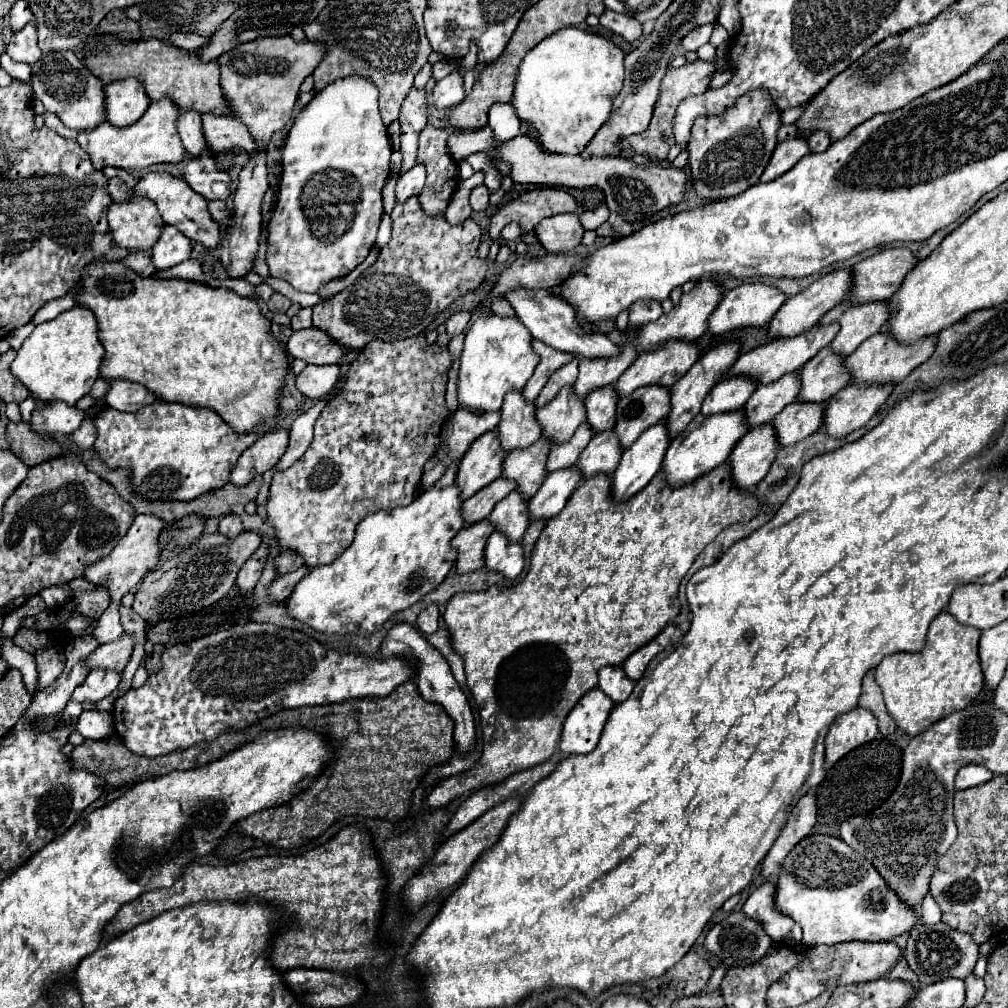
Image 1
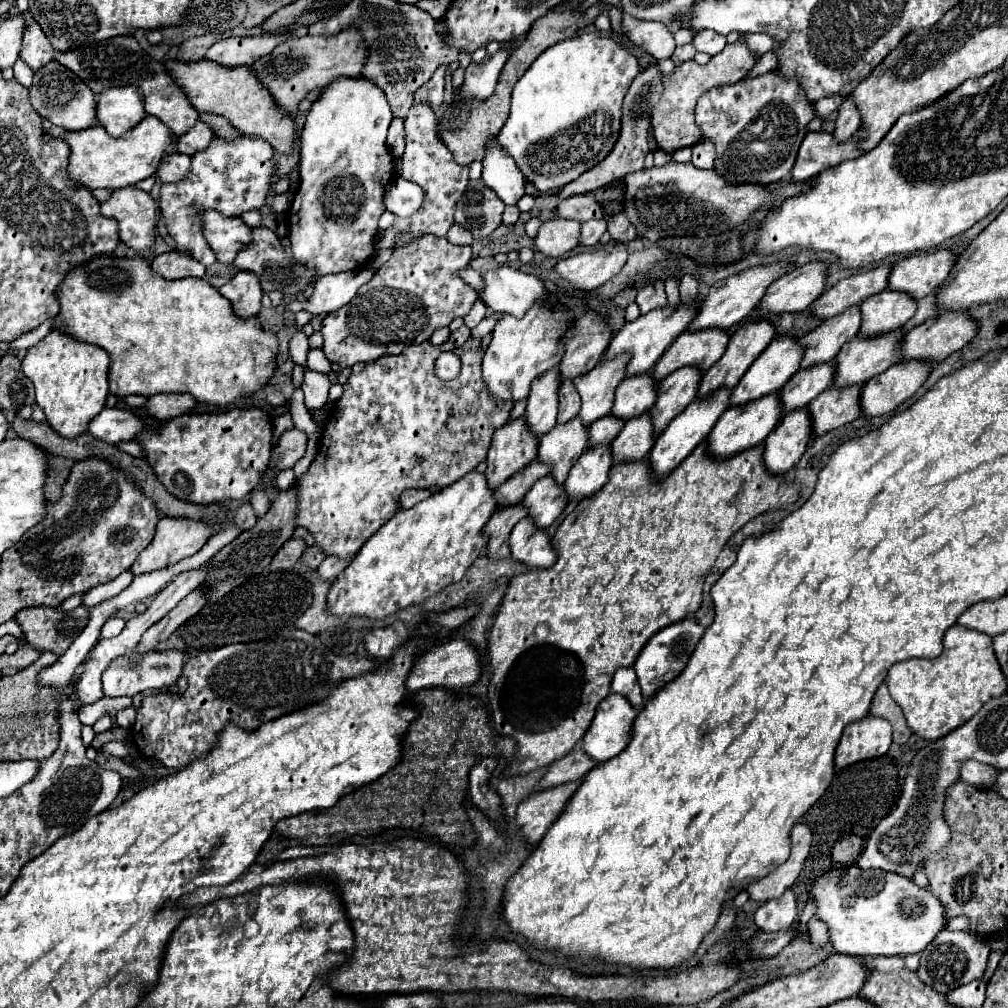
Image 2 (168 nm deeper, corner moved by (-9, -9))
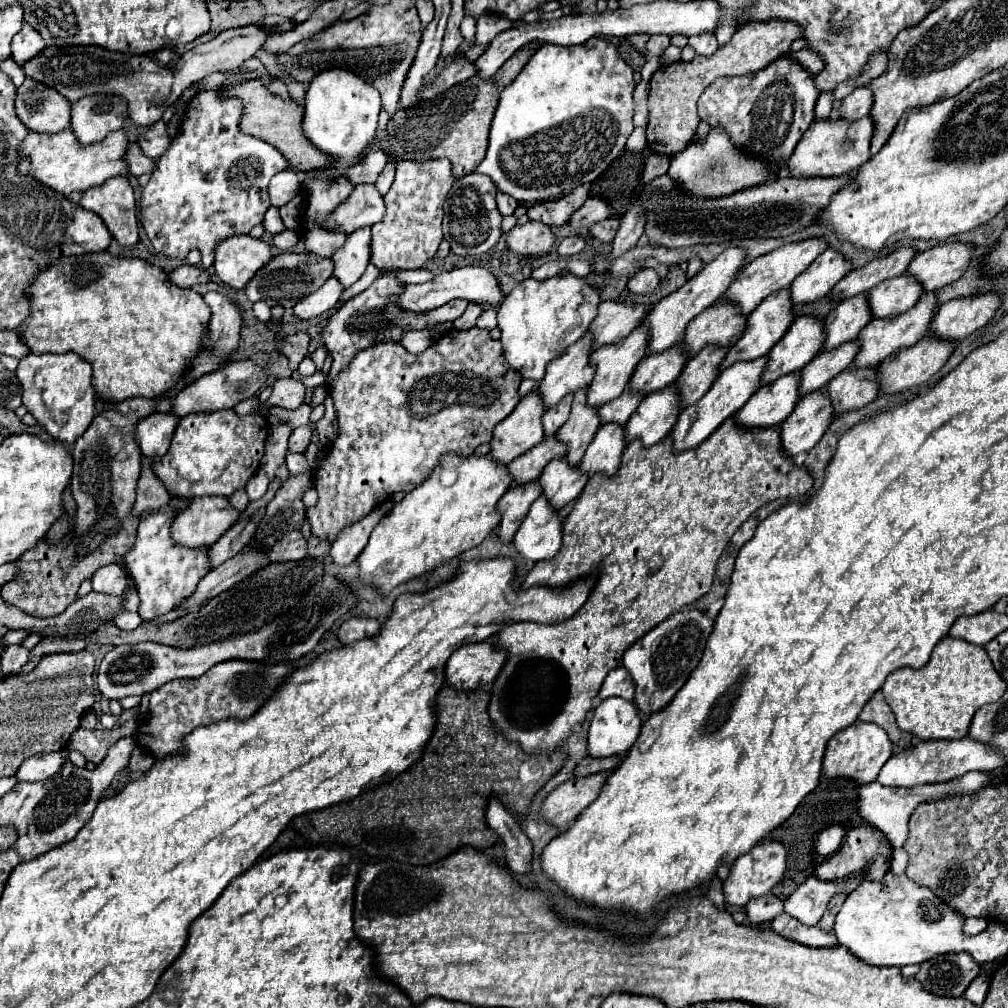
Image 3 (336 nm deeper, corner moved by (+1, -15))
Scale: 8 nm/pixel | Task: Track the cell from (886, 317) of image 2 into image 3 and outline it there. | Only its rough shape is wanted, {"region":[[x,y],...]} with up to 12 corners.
{"region":[[909,273],[869,291],[875,319],[895,317],[919,301],[923,287]]}

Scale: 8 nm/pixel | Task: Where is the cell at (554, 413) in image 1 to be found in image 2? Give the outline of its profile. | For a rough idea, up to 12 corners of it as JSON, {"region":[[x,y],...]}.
{"region":[[599,361],[573,379],[585,427],[609,415],[621,361]]}

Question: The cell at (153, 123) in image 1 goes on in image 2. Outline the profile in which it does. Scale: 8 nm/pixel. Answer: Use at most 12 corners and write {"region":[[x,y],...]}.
{"region":[[161,119],[121,137],[69,133],[71,179],[121,189],[155,175],[175,137]]}

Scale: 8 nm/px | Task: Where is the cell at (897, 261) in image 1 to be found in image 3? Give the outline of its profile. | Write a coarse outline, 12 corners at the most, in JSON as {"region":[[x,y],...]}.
{"region":[[945,241],[919,253],[907,273],[929,293],[969,269],[973,243]]}

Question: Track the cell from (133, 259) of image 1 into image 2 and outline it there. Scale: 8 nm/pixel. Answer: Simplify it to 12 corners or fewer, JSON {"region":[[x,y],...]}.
{"region":[[175,251],[161,253],[151,269],[165,279],[203,277],[205,267]]}

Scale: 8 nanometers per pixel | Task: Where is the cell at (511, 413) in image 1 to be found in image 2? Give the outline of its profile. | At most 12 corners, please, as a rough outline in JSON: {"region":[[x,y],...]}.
{"region":[[557,367],[533,381],[523,421],[535,437],[557,425]]}

